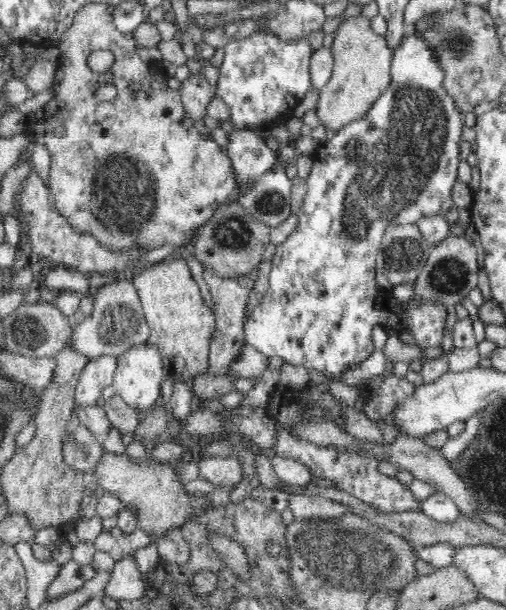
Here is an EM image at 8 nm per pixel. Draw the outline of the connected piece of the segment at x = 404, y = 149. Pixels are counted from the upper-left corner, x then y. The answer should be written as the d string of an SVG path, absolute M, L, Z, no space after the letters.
M415 33L406 34L399 47L392 53L390 70L391 81L388 88L377 101L374 101L366 116L362 120L355 120L343 126L333 139L329 139L325 143L325 147L320 147L319 151L313 155L313 169L311 169L309 179L305 181L307 195L301 209L299 209L296 228L282 244L276 247L276 252L270 261L272 269L269 277L269 289L267 293L264 293L259 305L256 305L250 313L243 327L245 343L252 345L257 351L268 357L279 355L279 357L283 357L285 364L290 363L291 365L302 365L307 369L317 369L317 371L323 372L329 380L338 379L341 371L347 365L361 363L374 352L371 331L377 326L381 326L387 332L392 331L396 335L401 335L403 332L409 334L413 338L413 345L419 346L419 349L423 351L429 347L443 345L446 339L444 329L449 306L443 305L442 301L436 299L433 299L433 301L416 298L409 301L395 299L392 292L386 292L378 286L376 281L376 253L382 244L384 229L387 228L387 225L416 224L427 216L443 216L445 211L448 211L449 207L453 205L451 190L458 179L459 142L462 140L464 116L455 106L453 98L443 90L443 68L435 60L433 50L421 38L415 36Z

